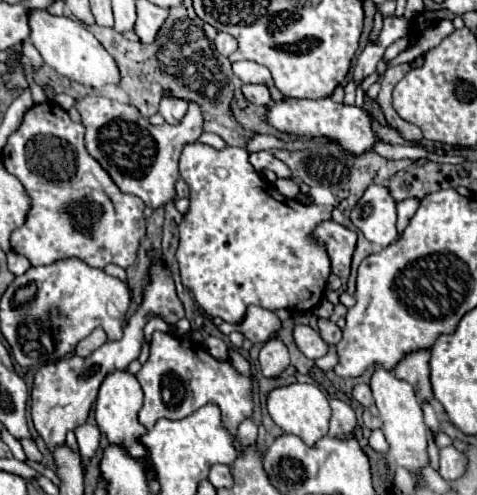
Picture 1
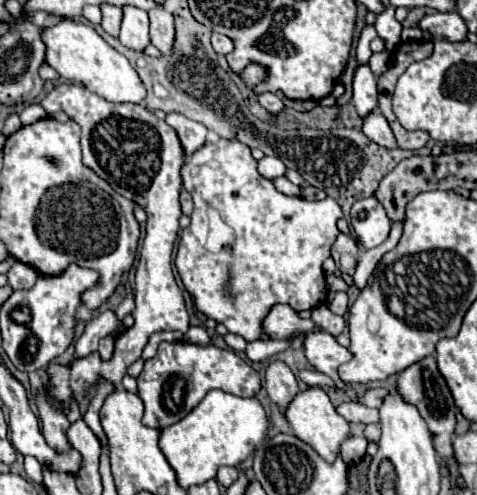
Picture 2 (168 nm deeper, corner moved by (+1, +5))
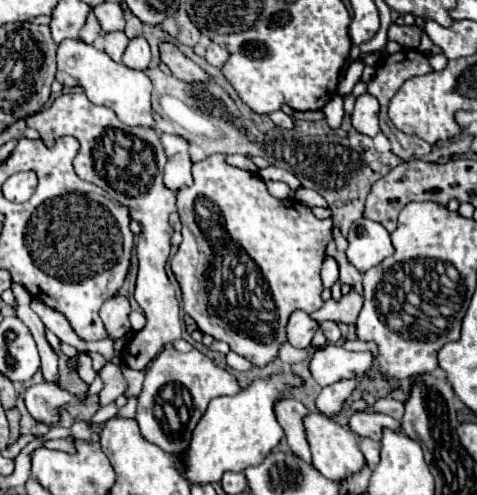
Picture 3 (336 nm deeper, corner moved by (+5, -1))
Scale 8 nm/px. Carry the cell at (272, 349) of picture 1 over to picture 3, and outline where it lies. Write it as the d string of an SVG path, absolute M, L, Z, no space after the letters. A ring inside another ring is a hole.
M290 397L290 399L284 399L282 403L278 403L276 415L278 415L278 423L282 425L282 429L286 433L286 441L290 445L290 451L296 457L304 459L306 463L312 463L310 447L306 441L304 423L302 423L302 419L308 415L308 409L298 399Z

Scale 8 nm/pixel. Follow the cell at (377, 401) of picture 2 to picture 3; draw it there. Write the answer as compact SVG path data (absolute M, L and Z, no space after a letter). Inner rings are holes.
M378 399L376 405L374 405L374 411L390 415L394 419L402 419L402 415L404 415L404 403L400 403L396 399Z

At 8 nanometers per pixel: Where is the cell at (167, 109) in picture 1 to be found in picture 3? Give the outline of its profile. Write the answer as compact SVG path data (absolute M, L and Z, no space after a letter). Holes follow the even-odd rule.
M160 135L160 141L164 145L166 153L166 167L164 167L164 185L170 191L180 191L182 187L192 185L192 175L190 175L190 155L188 155L188 143L182 137L174 135Z

